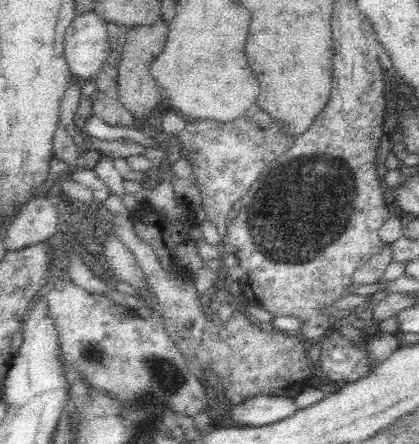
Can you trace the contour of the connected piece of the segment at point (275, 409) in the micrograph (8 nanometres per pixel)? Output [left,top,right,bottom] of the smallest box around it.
[228,395,298,427]

